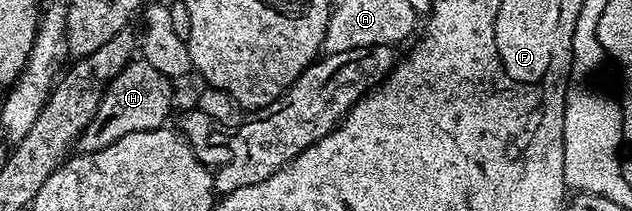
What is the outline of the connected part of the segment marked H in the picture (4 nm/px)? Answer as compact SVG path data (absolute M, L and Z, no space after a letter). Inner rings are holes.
M133 60L119 76L108 83L94 116L80 133L78 146L85 154L93 154L134 132L161 129L172 110L173 83L158 68L150 68L143 60Z

